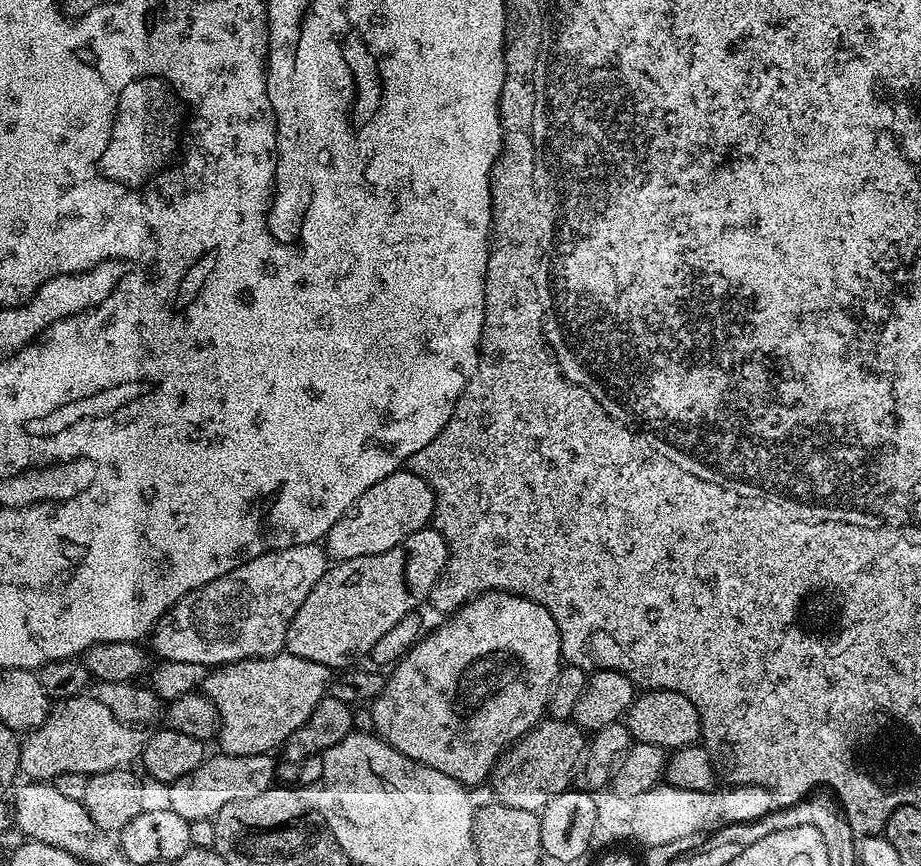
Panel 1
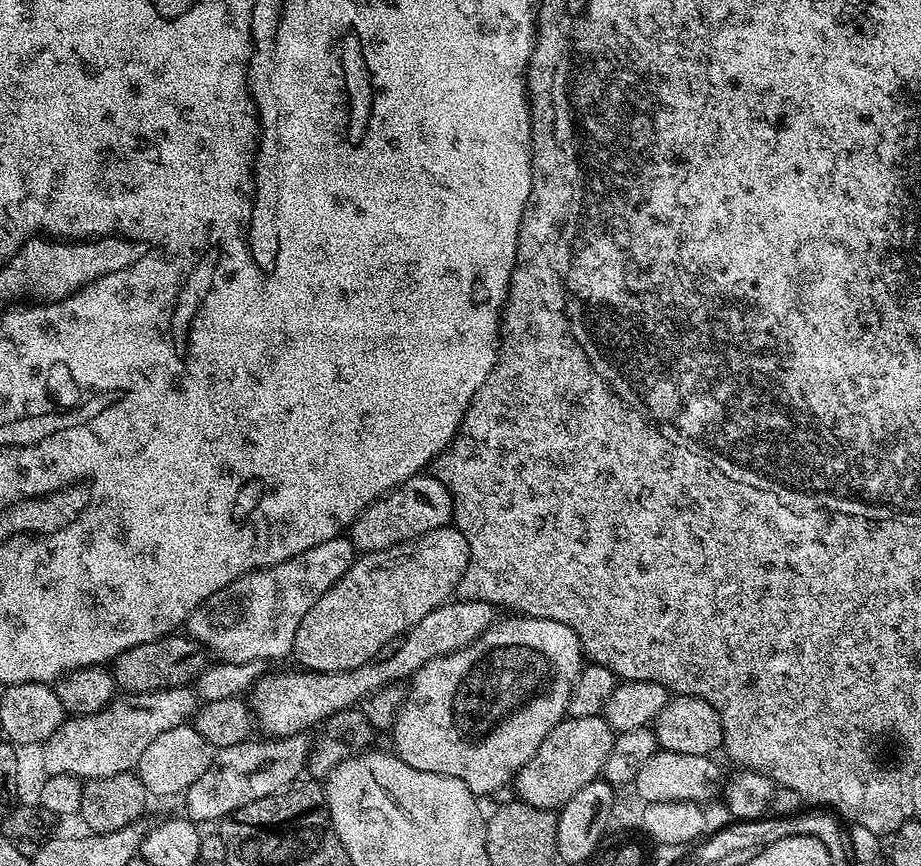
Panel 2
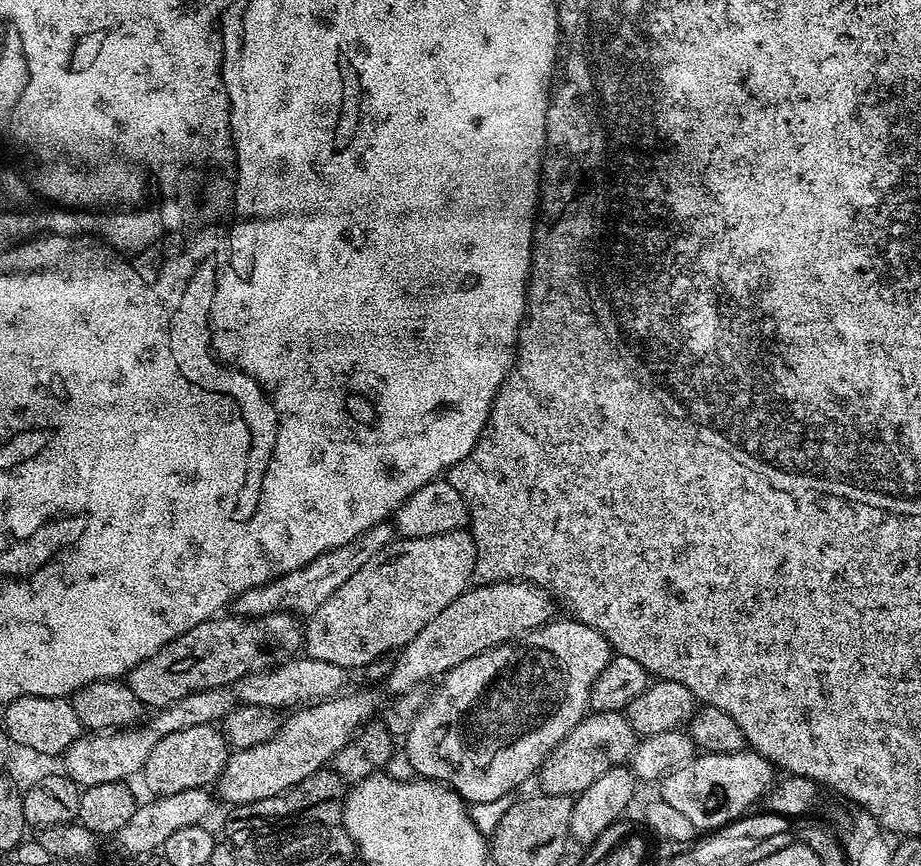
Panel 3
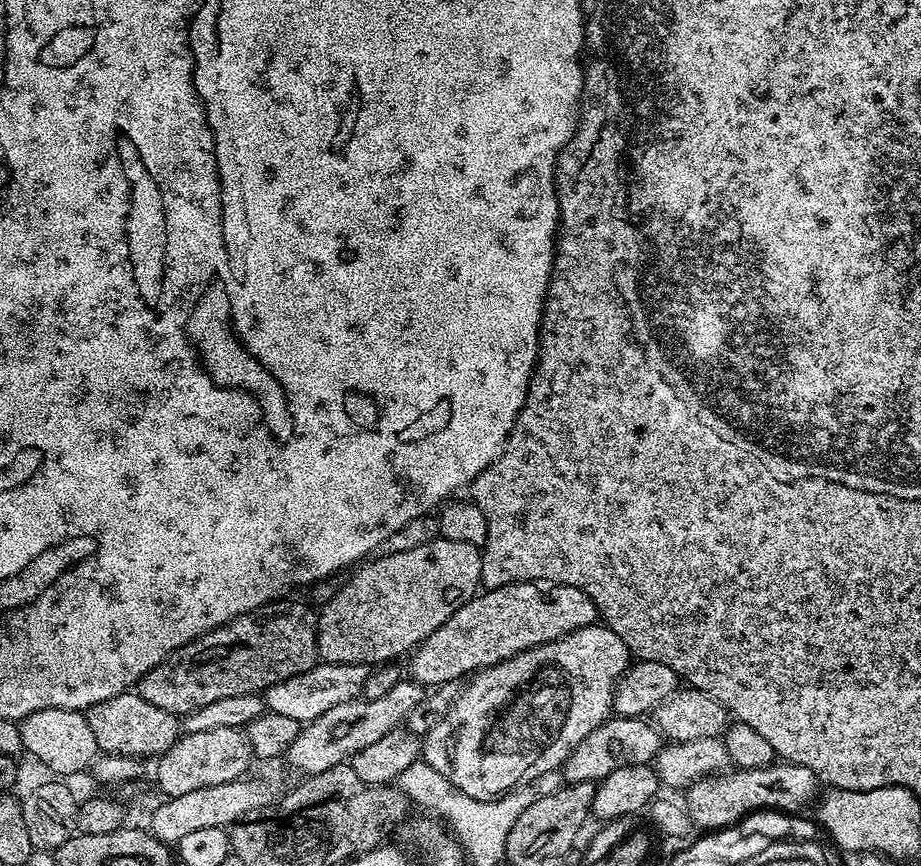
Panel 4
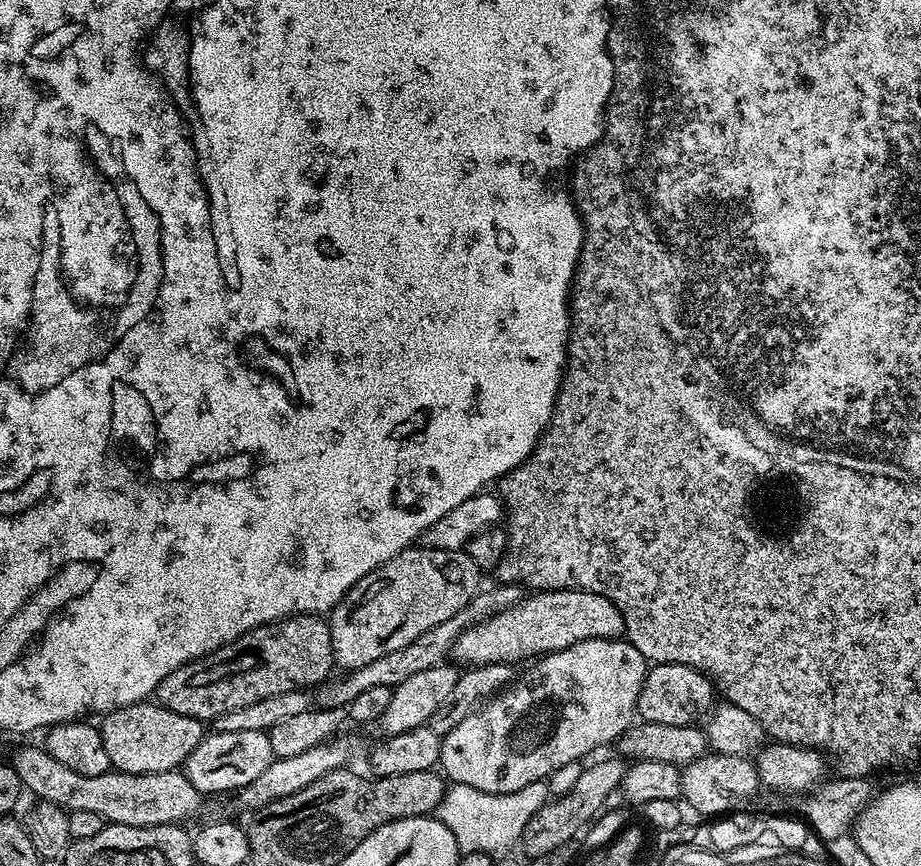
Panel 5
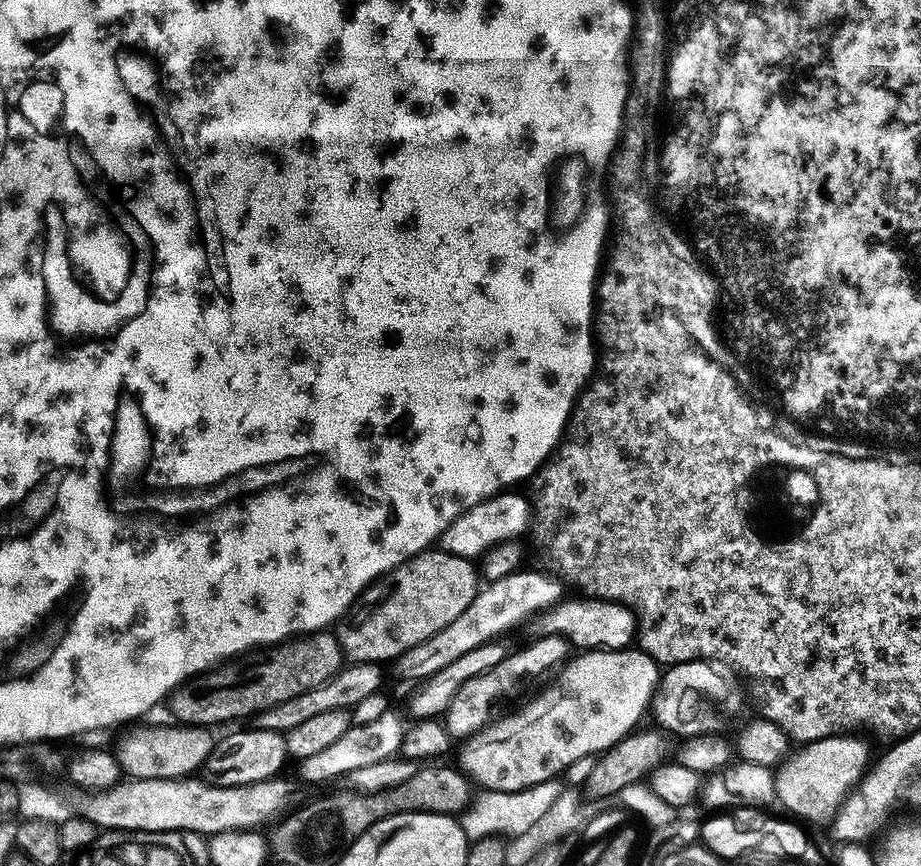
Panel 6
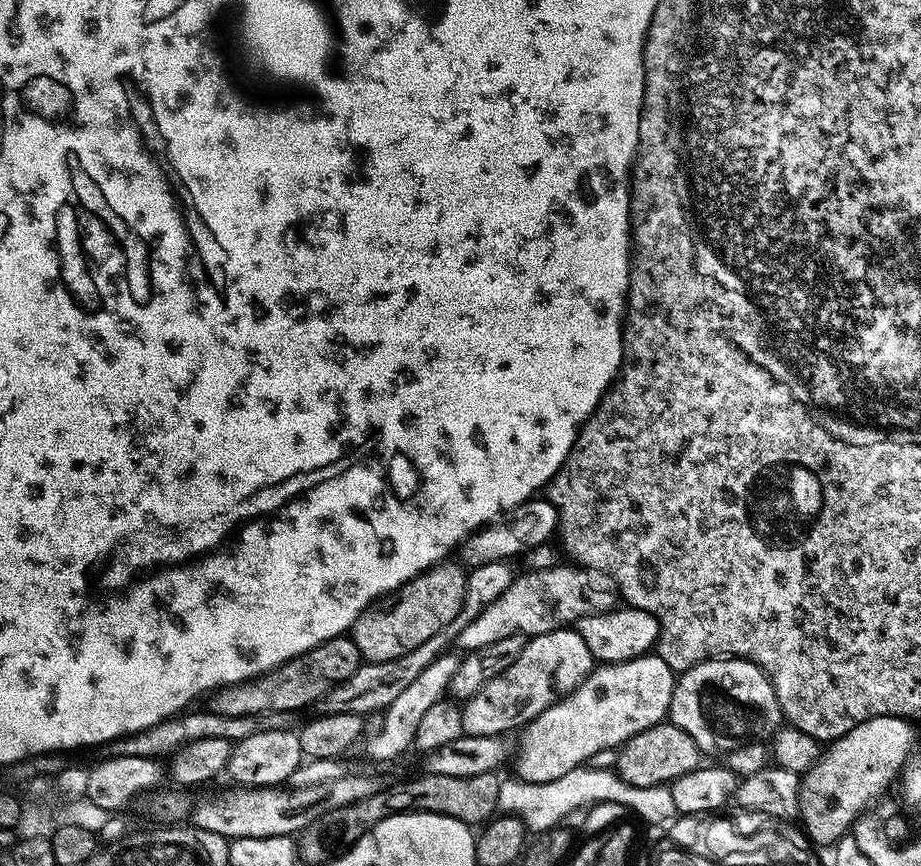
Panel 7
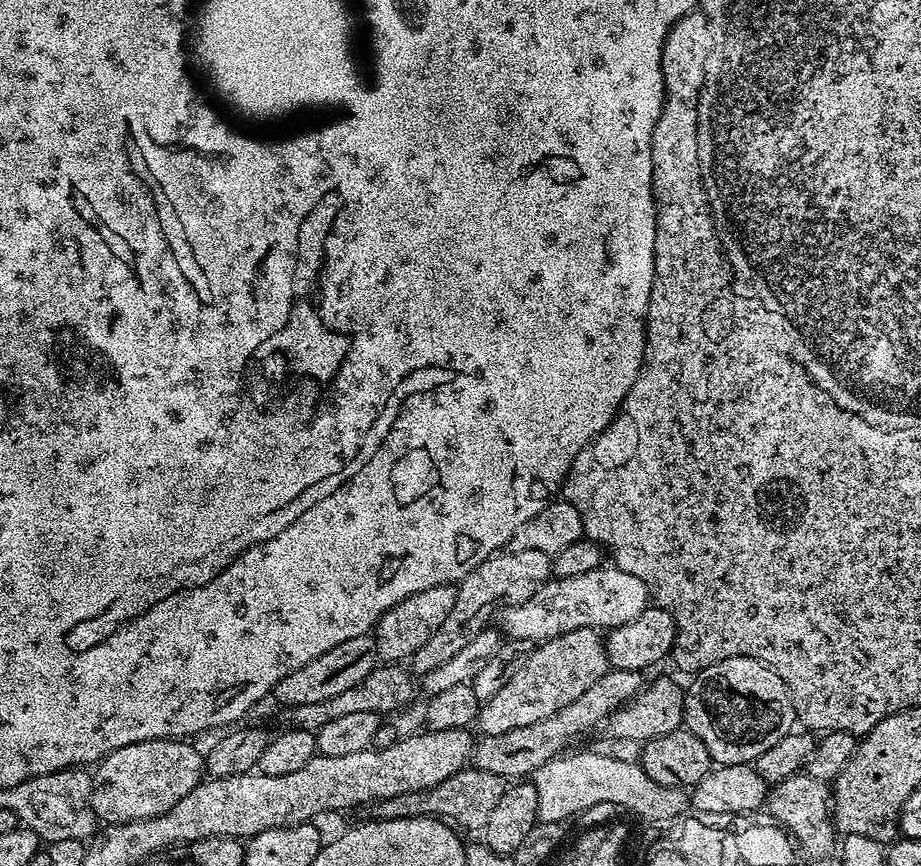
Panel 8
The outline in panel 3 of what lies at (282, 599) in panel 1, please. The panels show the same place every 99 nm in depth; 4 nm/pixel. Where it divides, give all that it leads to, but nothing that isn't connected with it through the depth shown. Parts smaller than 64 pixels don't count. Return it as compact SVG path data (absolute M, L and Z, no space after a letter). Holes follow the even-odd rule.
M378 523L358 538L352 539L340 547L335 547L333 551L327 551L326 554L320 554L306 566L299 567L290 574L280 575L278 579L264 583L260 587L252 587L250 590L244 591L234 601L235 613L249 618L282 611L298 616L312 615L314 610L322 606L322 603L326 602L326 599L330 598L339 586L342 586L342 583L346 582L355 571L360 570L374 554L378 554L378 550L382 550L386 545L392 543L395 538L395 527L391 523Z

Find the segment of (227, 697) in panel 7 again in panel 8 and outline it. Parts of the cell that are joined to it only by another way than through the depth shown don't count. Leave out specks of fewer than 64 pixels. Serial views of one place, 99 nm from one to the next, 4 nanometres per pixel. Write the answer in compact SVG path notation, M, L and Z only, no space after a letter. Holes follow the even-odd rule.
M369 634L358 638L346 638L346 642L338 642L326 654L318 654L306 666L286 674L276 684L274 697L284 708L309 705L310 702L323 702L328 698L337 697L338 694L352 686L357 686L378 665L378 653L376 651L376 637Z

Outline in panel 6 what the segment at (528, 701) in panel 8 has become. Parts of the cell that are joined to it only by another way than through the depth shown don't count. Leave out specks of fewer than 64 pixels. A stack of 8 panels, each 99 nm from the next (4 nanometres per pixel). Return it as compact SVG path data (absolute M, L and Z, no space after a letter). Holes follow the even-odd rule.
M540 634L537 640L529 642L525 648L509 651L498 666L490 666L478 678L470 678L470 682L464 682L458 694L450 698L448 711L443 713L443 720L447 726L448 733L452 735L453 741L460 742L475 732L480 732L496 716L496 711L503 704L516 700L535 680L543 678L547 672L555 673L569 659L570 645L562 636L555 634Z

